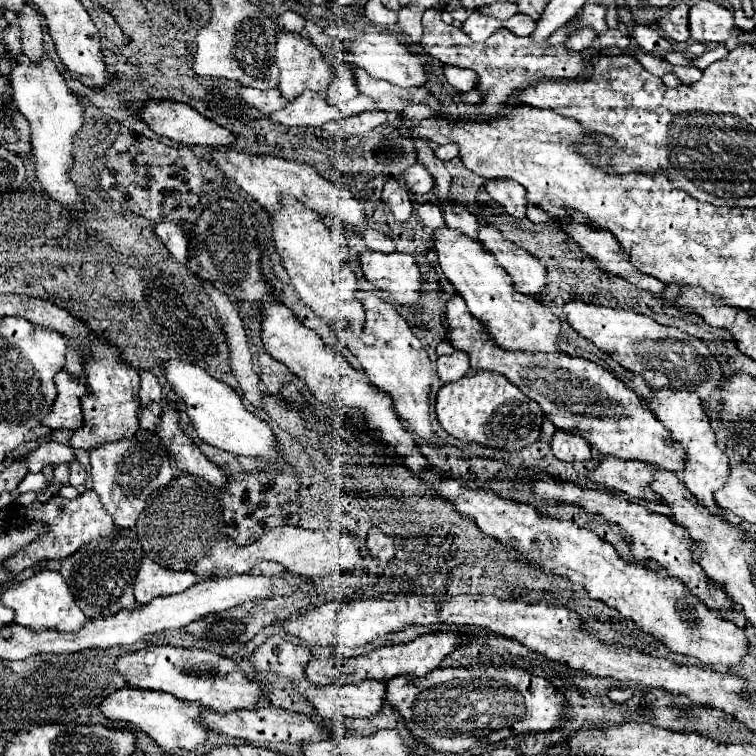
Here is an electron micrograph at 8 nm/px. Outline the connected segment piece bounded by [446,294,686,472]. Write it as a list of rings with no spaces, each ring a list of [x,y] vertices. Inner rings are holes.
[[[452,296],[446,304],[446,318],[448,318],[448,340],[454,346],[454,350],[466,352],[470,354],[470,368],[476,370],[492,370],[498,372],[502,376],[506,376],[512,384],[516,384],[528,398],[532,398],[534,402],[540,404],[544,416],[558,428],[570,434],[578,434],[582,436],[586,442],[590,442],[592,448],[596,448],[602,454],[614,456],[614,458],[622,458],[622,460],[640,460],[652,466],[660,466],[664,470],[674,470],[674,472],[682,472],[684,470],[684,450],[682,446],[678,446],[676,442],[670,440],[670,432],[664,430],[662,422],[658,422],[654,418],[654,414],[650,414],[650,410],[646,410],[642,406],[642,400],[630,390],[626,388],[610,370],[586,360],[586,358],[578,358],[578,356],[568,356],[562,352],[556,354],[518,354],[518,352],[510,352],[510,350],[502,350],[494,338],[490,338],[490,334],[486,334],[486,326],[482,326],[482,322],[478,322],[478,318],[474,318],[474,314],[470,314],[470,310],[466,310],[466,302],[462,302],[462,296]]]

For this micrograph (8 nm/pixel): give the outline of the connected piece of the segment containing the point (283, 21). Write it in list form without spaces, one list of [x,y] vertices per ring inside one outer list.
[[[284,12],[278,18],[278,28],[282,32],[292,32],[292,34],[302,34],[304,32],[304,18],[298,16],[296,12]]]

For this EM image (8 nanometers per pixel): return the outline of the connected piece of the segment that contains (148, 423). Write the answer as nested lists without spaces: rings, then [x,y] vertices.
[[[150,404],[150,406],[144,406],[142,412],[140,412],[140,426],[144,430],[150,430],[150,432],[156,432],[156,426],[160,422],[160,416],[162,416],[162,404]]]

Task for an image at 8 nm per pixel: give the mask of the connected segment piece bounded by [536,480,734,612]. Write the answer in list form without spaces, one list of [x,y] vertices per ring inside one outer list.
[[[536,480],[536,498],[542,502],[578,504],[580,508],[584,508],[586,514],[598,514],[604,518],[604,522],[620,526],[624,532],[628,532],[628,546],[630,546],[632,554],[636,556],[636,560],[658,562],[662,568],[668,570],[668,576],[682,580],[690,588],[690,592],[696,594],[710,610],[718,610],[718,612],[734,610],[734,604],[730,602],[730,598],[726,596],[722,586],[710,582],[710,578],[706,578],[706,574],[702,572],[700,564],[694,562],[692,550],[688,548],[688,542],[684,540],[686,534],[684,534],[682,526],[676,526],[668,516],[652,514],[652,512],[648,512],[648,508],[642,508],[642,504],[628,502],[622,496],[614,496],[614,494],[608,494],[602,490],[586,490],[586,488],[582,490],[576,484],[558,486],[554,480]]]

